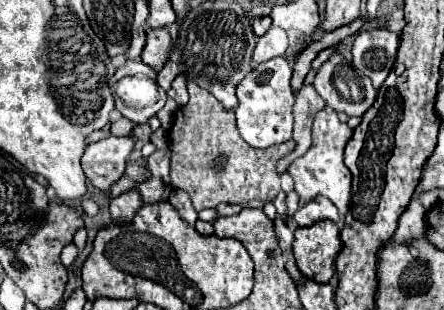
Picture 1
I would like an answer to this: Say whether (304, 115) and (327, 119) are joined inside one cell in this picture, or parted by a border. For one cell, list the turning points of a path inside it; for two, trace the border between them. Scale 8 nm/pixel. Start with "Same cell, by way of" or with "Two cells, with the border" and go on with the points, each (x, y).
Two cells, with the border (288, 170), (289, 165), (296, 158), (302, 157), (307, 153), (312, 145), (312, 128), (316, 114), (326, 106)

